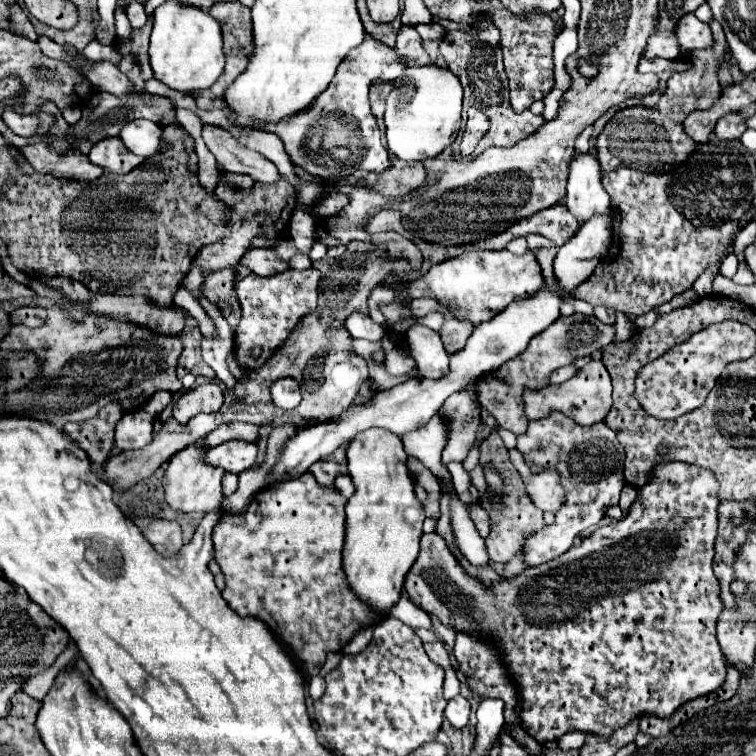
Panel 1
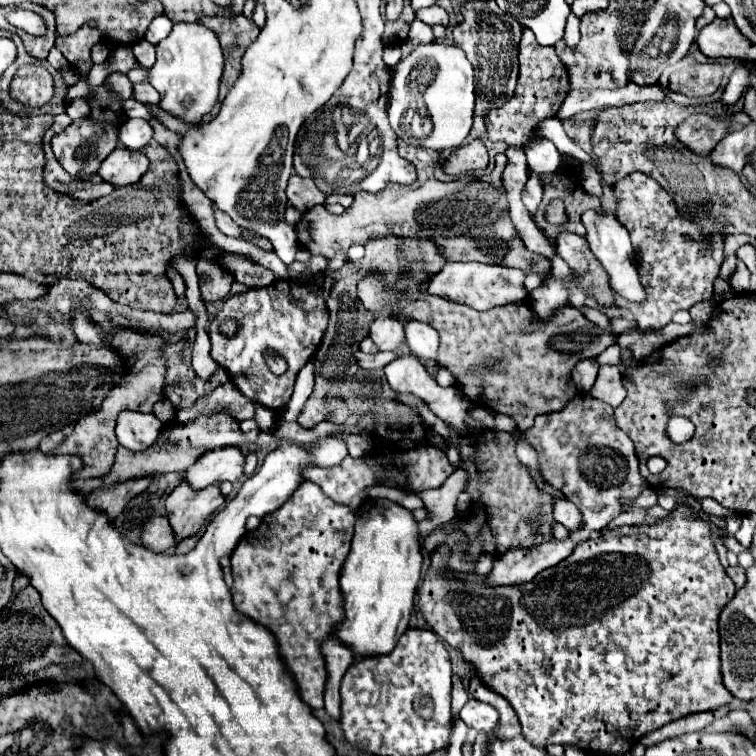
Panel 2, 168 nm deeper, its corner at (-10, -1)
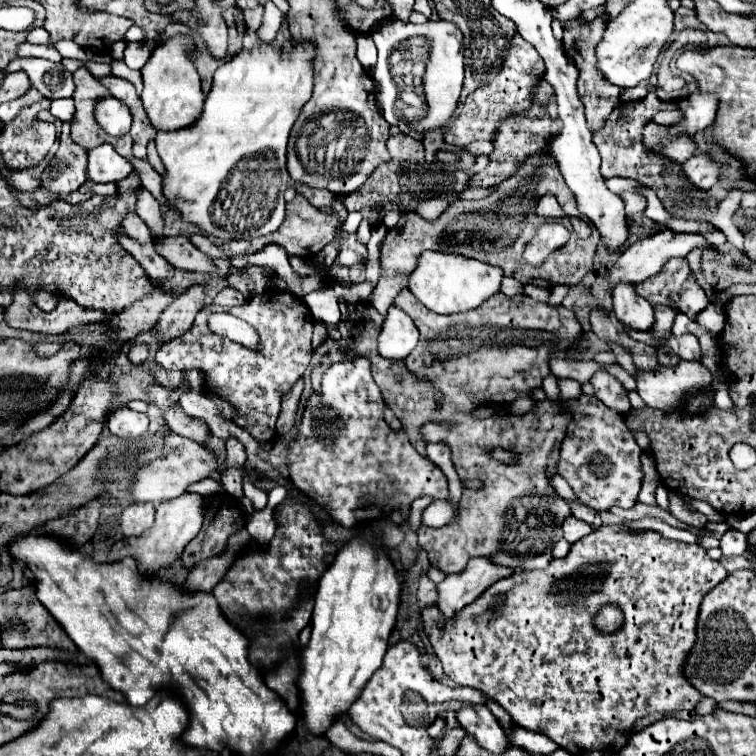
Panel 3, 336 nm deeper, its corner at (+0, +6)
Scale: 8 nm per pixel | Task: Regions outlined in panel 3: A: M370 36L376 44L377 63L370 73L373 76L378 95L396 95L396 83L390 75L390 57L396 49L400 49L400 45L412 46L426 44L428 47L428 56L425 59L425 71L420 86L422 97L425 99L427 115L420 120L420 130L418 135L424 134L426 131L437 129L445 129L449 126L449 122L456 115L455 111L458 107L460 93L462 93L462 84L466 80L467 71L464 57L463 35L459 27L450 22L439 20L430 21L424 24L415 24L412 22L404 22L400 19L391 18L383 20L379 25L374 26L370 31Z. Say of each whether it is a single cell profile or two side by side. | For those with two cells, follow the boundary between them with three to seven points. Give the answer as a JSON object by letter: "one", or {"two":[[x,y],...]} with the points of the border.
{"A":"one"}

